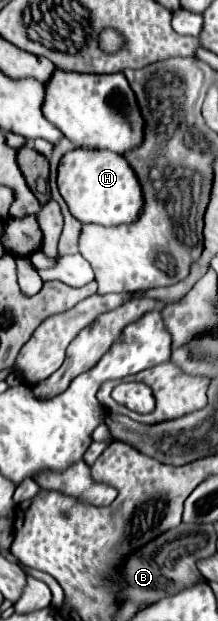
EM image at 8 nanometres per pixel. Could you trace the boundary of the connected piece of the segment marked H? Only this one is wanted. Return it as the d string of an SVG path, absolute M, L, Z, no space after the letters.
M74 148L66 152L58 166L58 190L72 216L82 224L128 224L134 222L142 212L140 182L130 164L114 152L92 148Z

